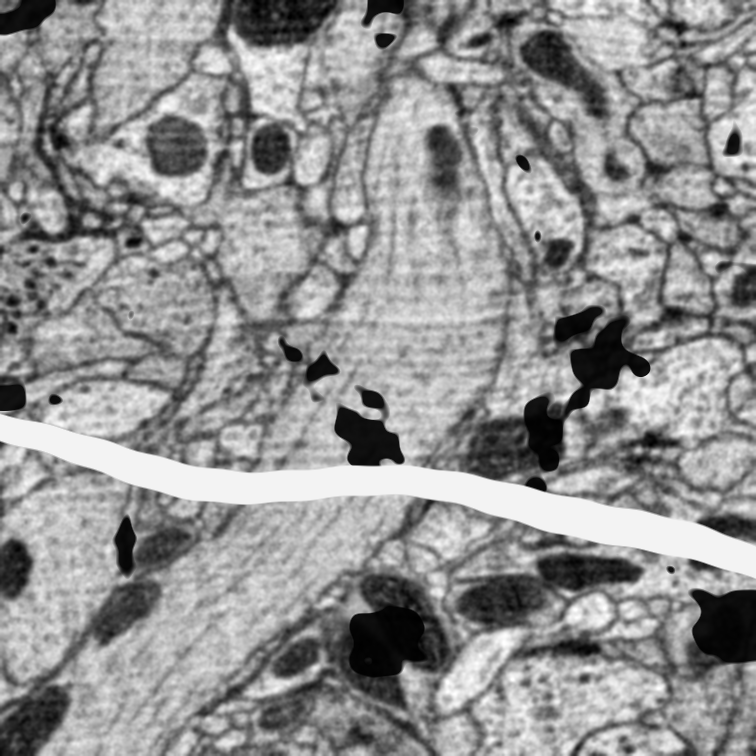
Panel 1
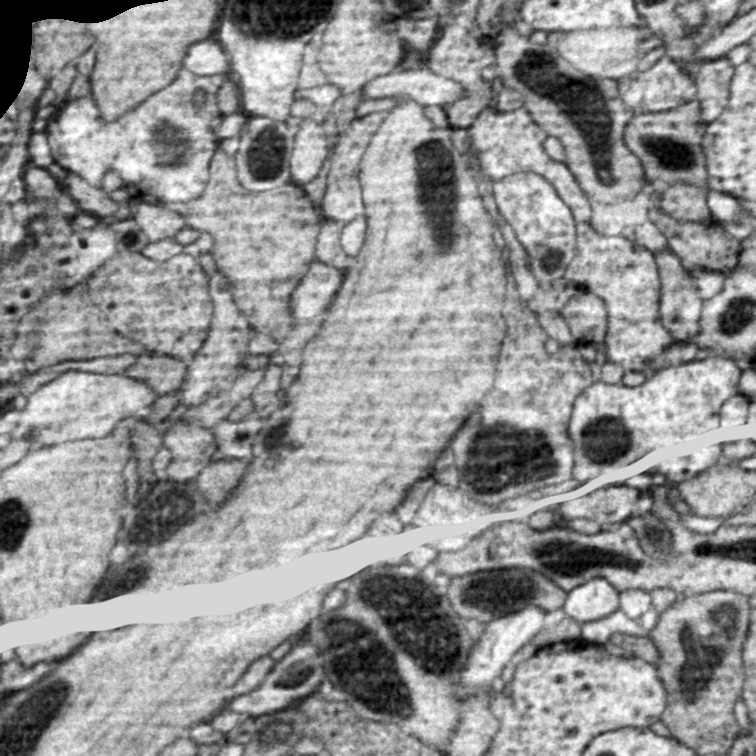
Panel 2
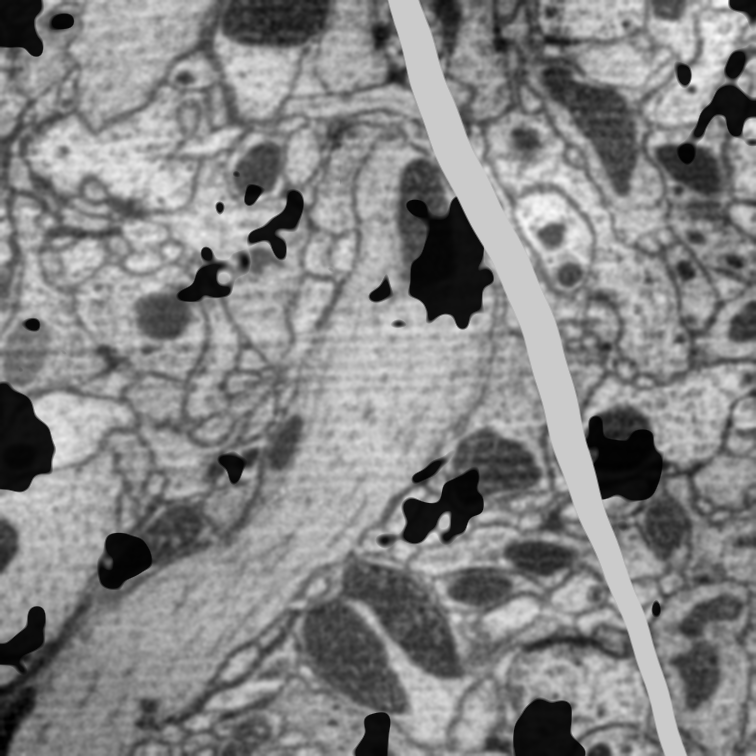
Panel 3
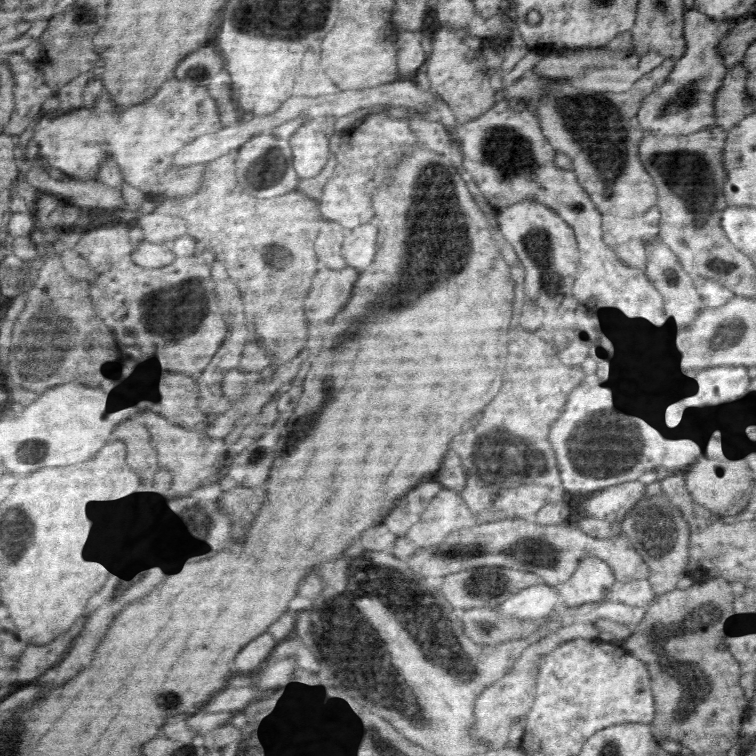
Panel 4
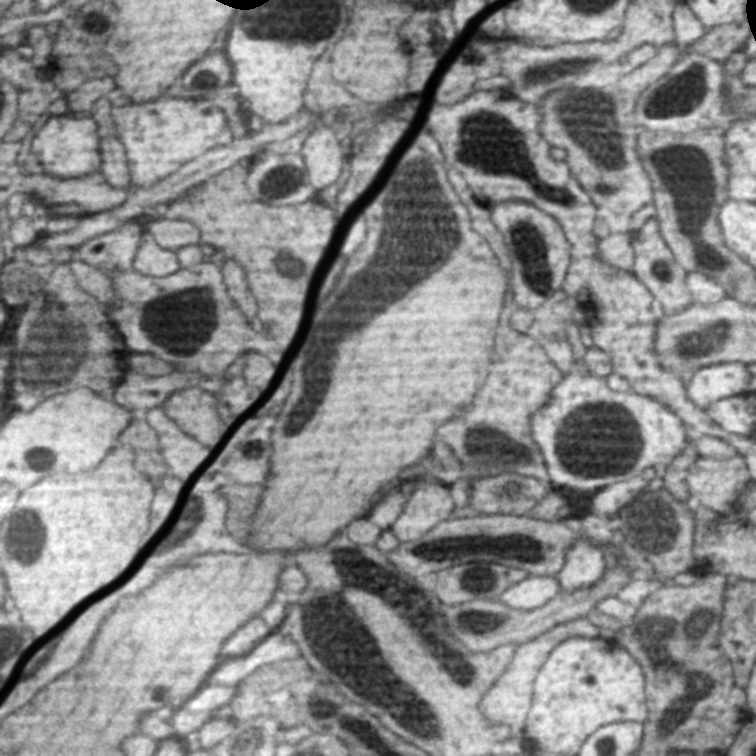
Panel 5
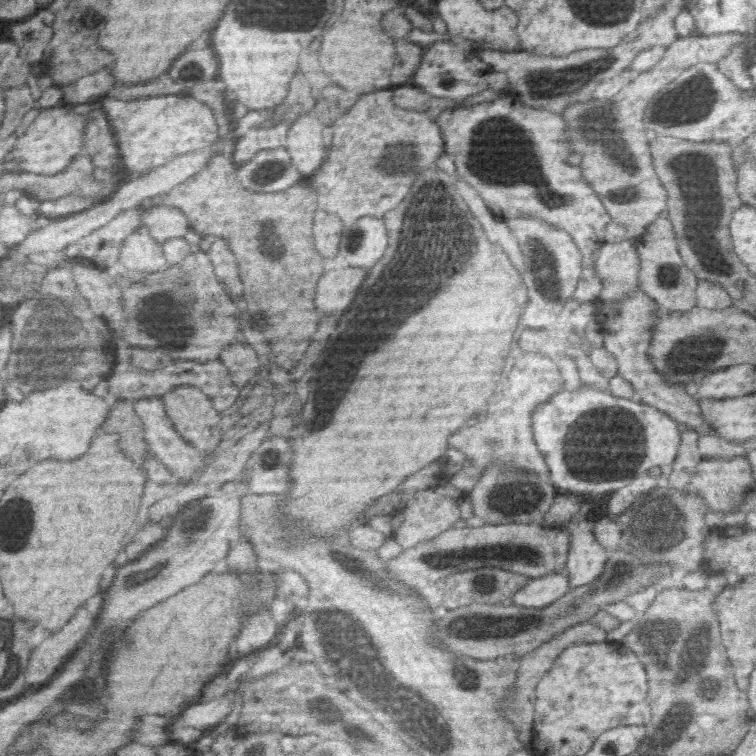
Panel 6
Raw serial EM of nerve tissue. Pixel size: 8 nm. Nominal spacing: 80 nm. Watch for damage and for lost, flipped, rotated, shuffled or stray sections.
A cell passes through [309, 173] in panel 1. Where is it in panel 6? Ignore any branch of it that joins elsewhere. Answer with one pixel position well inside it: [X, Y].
[304, 143]

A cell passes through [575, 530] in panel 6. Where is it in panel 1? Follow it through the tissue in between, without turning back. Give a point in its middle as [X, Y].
[591, 613]

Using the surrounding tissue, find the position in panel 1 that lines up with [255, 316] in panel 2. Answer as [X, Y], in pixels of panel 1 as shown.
[260, 314]

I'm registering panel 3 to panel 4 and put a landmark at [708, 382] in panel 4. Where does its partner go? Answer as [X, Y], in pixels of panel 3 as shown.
[721, 377]

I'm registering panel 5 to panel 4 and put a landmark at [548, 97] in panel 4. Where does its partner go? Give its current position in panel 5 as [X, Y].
[538, 89]

